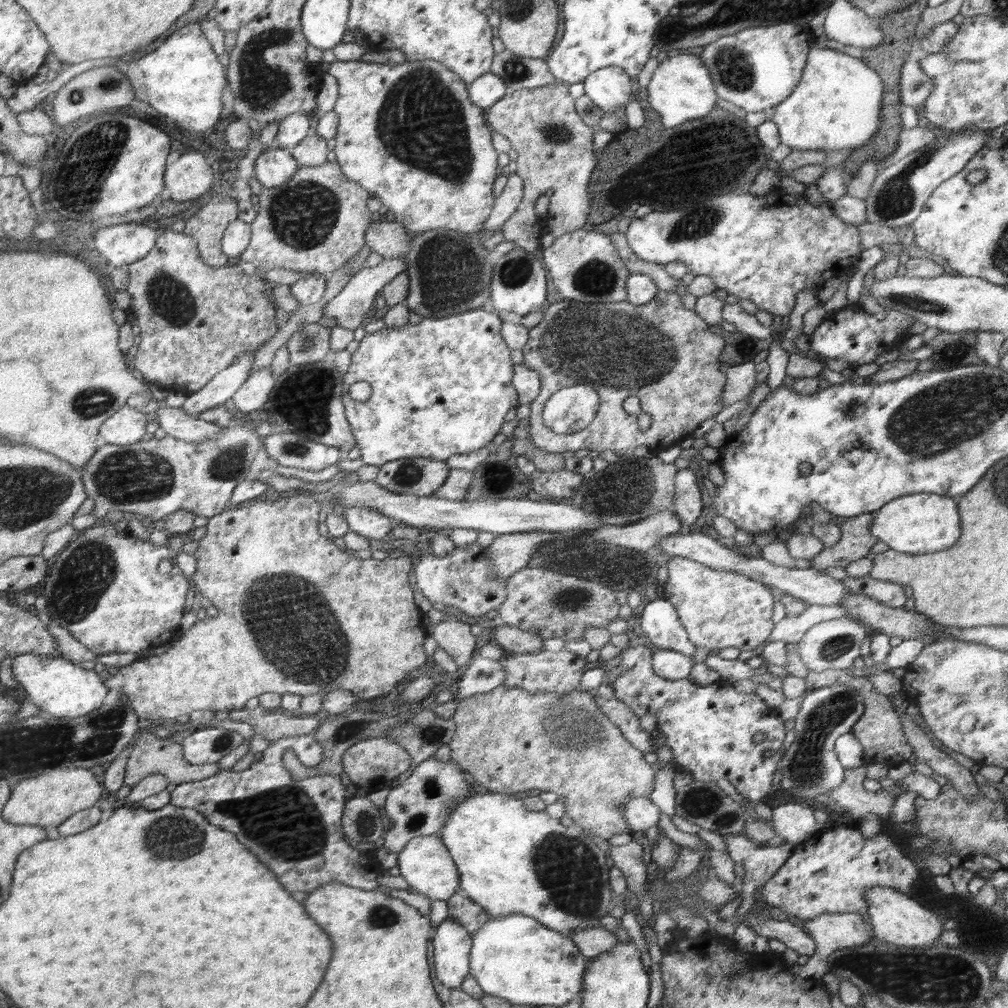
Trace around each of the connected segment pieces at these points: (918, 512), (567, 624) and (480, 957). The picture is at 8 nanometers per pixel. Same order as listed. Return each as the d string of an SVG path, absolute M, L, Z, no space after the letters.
M919 493L899 497L876 512L872 533L890 549L907 554L927 554L947 550L962 534L960 508L952 497Z
M525 567L507 579L507 586L509 596L497 610L495 623L520 628L543 640L562 638L573 641L583 638L589 629L607 627L618 618L620 604L616 602L616 594L596 582L562 576L554 570Z
M524 914L490 917L485 927L472 935L473 950L469 973L485 994L499 996L513 1005L562 1007L584 988L585 955L567 934L551 930Z

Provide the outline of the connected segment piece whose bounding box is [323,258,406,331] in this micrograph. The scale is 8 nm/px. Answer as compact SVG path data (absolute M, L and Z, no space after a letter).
M388 258L383 259L380 264L372 268L364 267L355 275L352 275L350 281L342 289L342 291L329 300L323 309L323 316L336 319L336 325L354 331L358 327L364 326L366 321L371 317L375 299L381 294L381 290L398 274L405 272L406 260L404 258Z

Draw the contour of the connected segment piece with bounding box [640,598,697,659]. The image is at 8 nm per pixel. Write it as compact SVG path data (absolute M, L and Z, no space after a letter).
M664 598L652 600L644 607L640 618L647 643L654 644L656 649L674 650L694 659L697 647L689 641L672 603Z

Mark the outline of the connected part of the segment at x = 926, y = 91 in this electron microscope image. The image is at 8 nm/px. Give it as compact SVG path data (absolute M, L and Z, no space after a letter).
M917 61L903 65L900 76L902 106L920 105L930 96L935 88L934 80L927 76Z

